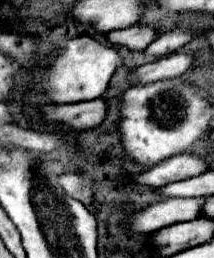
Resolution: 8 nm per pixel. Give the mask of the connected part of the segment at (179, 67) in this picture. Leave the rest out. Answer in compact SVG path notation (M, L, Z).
M171 53L165 57L159 57L139 69L133 71L135 81L139 83L153 83L153 81L161 81L161 79L173 79L183 75L193 63L191 55L185 53Z

